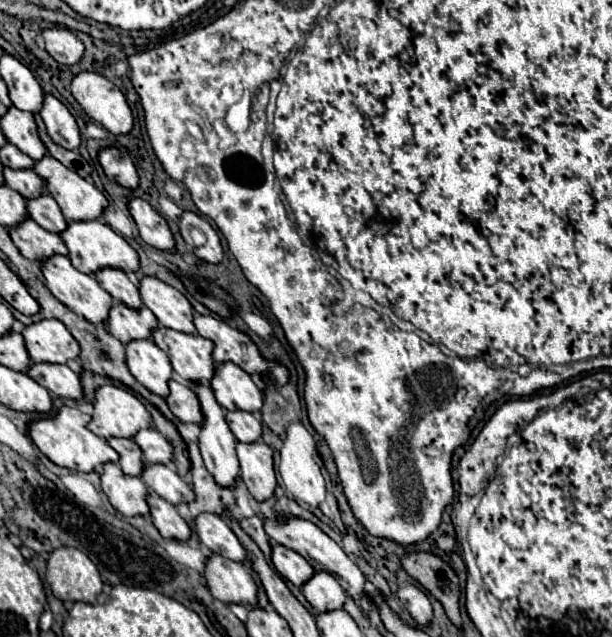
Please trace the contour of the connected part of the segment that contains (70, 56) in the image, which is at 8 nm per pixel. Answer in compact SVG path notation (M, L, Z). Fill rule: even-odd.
M53 27L53 29L45 29L41 33L41 37L45 39L45 49L47 53L63 65L75 65L83 53L85 53L85 45L65 27Z

